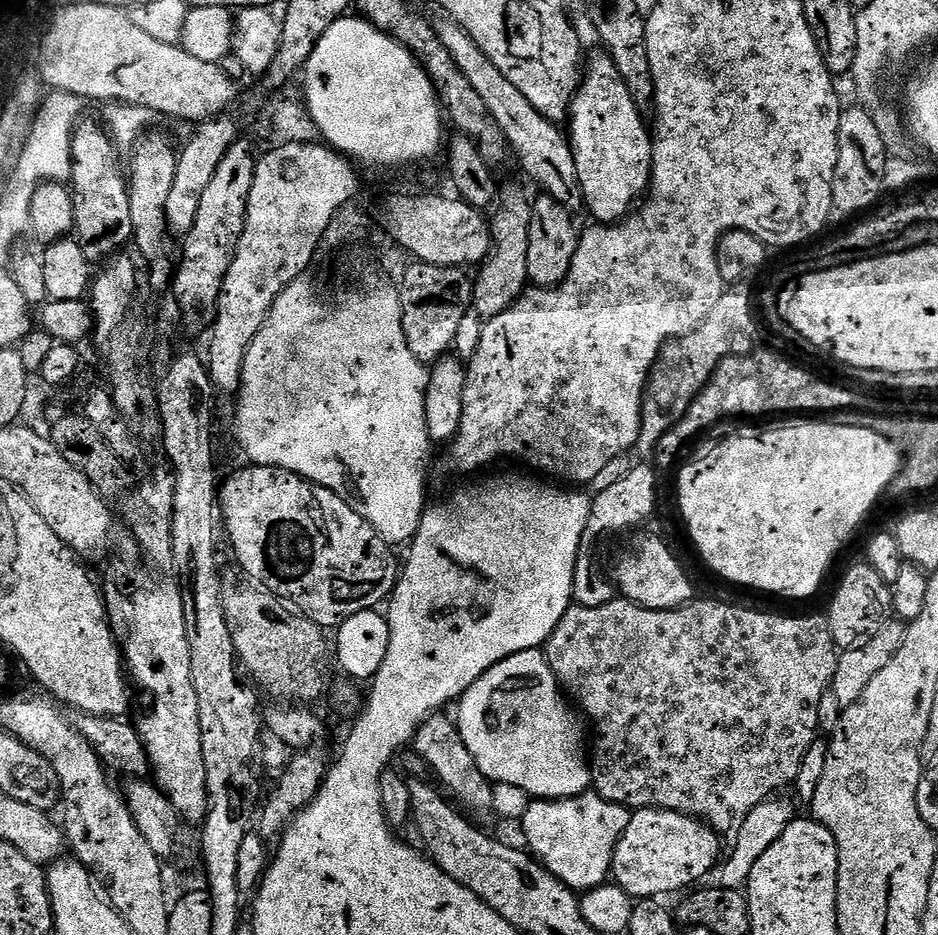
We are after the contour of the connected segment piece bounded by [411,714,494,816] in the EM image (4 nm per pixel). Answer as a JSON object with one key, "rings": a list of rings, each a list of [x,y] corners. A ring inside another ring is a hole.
{"rings":[[[444,714],[430,716],[428,721],[416,731],[411,747],[414,749],[415,755],[423,758],[425,769],[429,773],[433,772],[440,779],[441,785],[439,784],[439,787],[465,813],[473,814],[472,812],[477,812],[478,815],[484,816],[487,812],[491,813],[493,811],[494,794],[492,790],[494,785],[492,781],[485,778],[482,770],[478,770],[478,762],[474,762],[474,754],[470,754],[470,750],[466,750],[466,742],[462,742],[460,729],[453,721],[451,724],[444,717]]]}

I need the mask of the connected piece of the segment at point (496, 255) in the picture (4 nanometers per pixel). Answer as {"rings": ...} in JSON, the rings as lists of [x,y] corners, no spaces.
{"rings":[[[516,184],[510,185],[505,192],[503,189],[499,193],[490,216],[492,250],[487,259],[479,265],[480,273],[472,280],[472,304],[466,310],[466,318],[462,318],[456,335],[455,355],[465,362],[474,358],[478,350],[478,342],[482,342],[484,325],[498,318],[498,314],[505,312],[529,287],[526,254],[532,206],[533,201],[530,196],[528,200],[527,194]]]}

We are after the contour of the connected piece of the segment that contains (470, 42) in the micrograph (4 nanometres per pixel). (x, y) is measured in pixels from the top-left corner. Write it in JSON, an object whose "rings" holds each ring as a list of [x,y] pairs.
{"rings":[[[447,14],[437,15],[437,19],[431,21],[432,28],[438,34],[442,46],[450,50],[450,58],[458,62],[462,74],[466,74],[466,79],[470,81],[470,86],[474,86],[474,91],[482,102],[486,102],[486,110],[494,114],[494,122],[506,134],[508,145],[512,148],[515,159],[520,159],[520,164],[524,167],[524,172],[540,187],[547,195],[554,197],[561,206],[569,210],[579,209],[582,204],[580,195],[580,183],[578,182],[578,170],[574,166],[574,154],[571,143],[563,131],[560,132],[553,121],[547,120],[526,98],[522,98],[522,90],[482,54],[478,42],[466,34],[466,30],[456,20]]]}

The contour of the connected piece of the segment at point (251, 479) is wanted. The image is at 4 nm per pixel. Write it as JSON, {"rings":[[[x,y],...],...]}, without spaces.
{"rings":[[[261,464],[247,467],[238,469],[218,488],[222,528],[228,531],[232,552],[240,563],[237,565],[247,576],[269,588],[325,630],[339,629],[341,624],[351,621],[354,614],[379,609],[391,597],[398,579],[398,560],[396,564],[393,545],[383,540],[362,514],[338,498],[338,494],[303,480],[290,470]]]}

